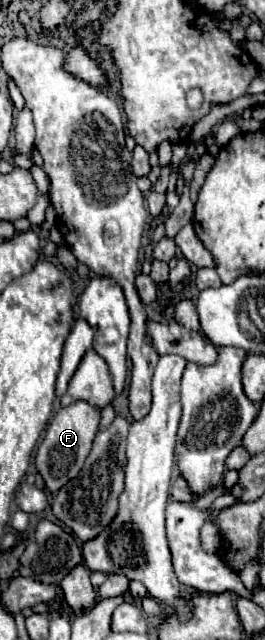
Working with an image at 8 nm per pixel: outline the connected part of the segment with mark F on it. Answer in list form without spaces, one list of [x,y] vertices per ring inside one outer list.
[[[78,400],[78,402],[72,402],[70,406],[60,408],[56,412],[56,416],[52,418],[52,422],[46,430],[46,436],[40,442],[38,452],[36,452],[36,468],[42,474],[46,488],[52,494],[58,492],[68,480],[72,480],[80,472],[80,468],[92,448],[92,440],[98,432],[100,418],[102,418],[102,410],[86,400]]]

